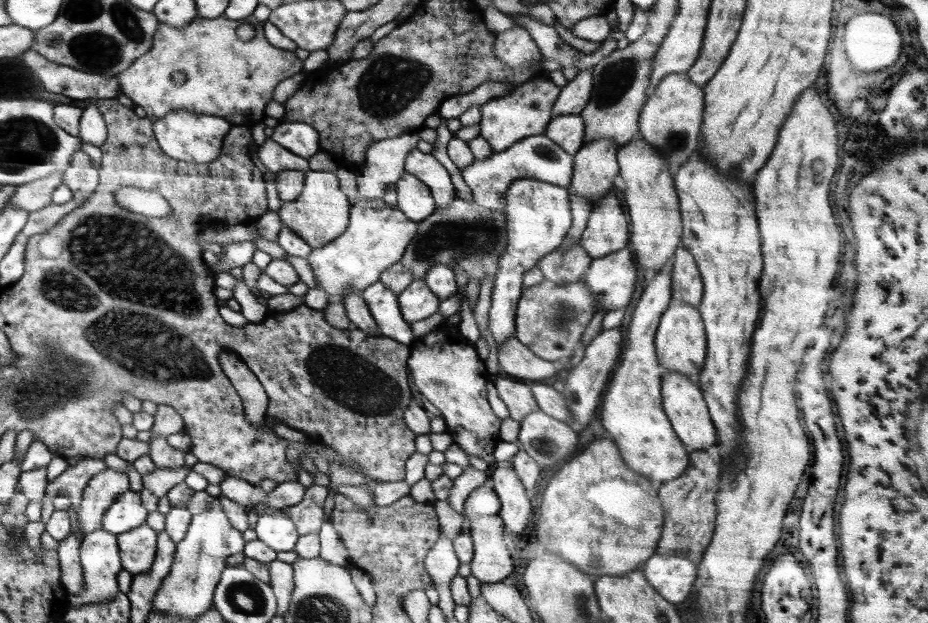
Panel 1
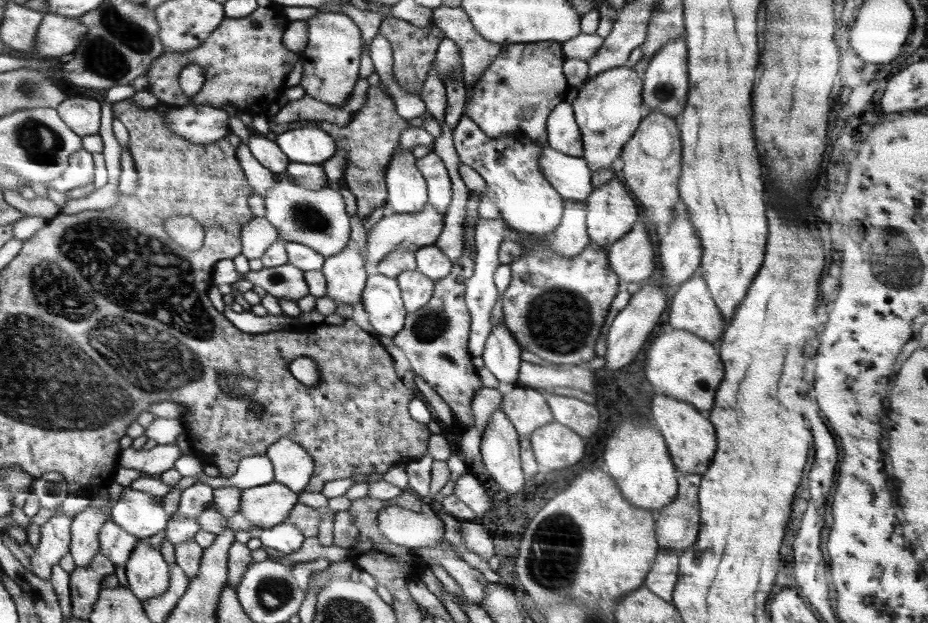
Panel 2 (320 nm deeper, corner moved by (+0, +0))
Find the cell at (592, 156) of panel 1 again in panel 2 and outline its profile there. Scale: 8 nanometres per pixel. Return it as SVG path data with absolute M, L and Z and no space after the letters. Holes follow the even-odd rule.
M625 65L602 72L579 87L577 97L571 105L583 142L582 158L592 172L611 168L624 145L650 113L644 104L642 89L642 78Z

